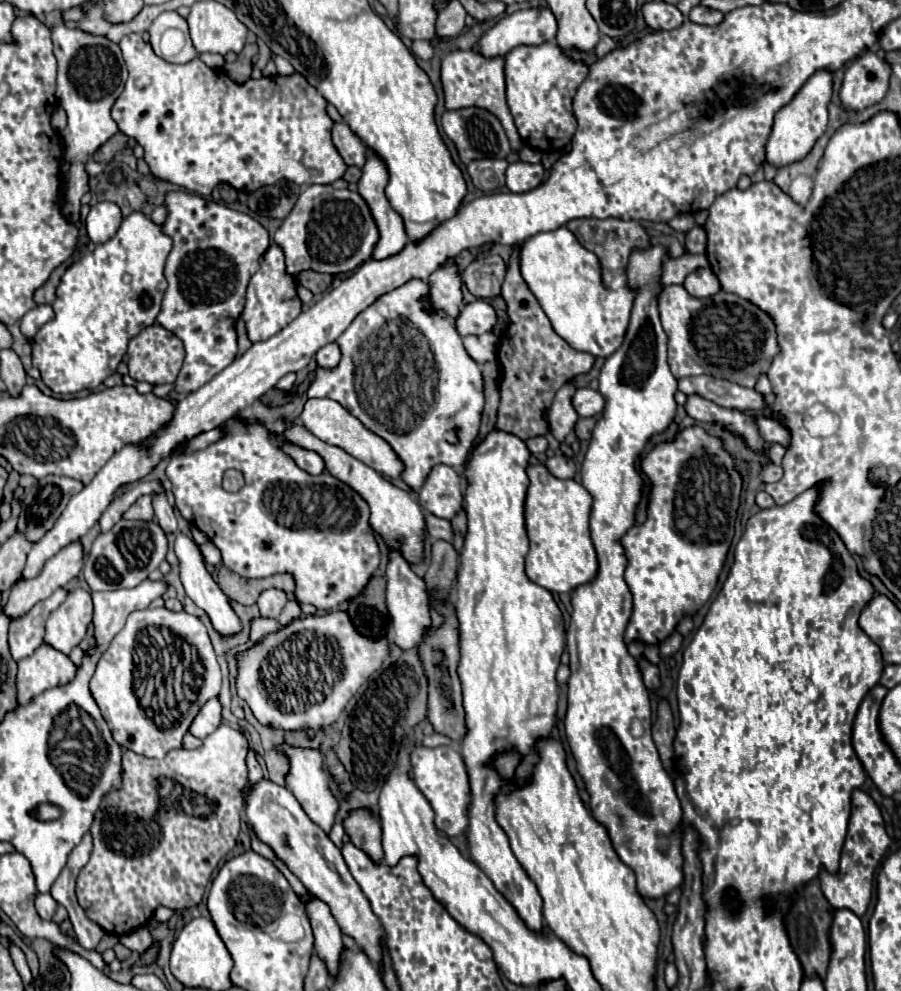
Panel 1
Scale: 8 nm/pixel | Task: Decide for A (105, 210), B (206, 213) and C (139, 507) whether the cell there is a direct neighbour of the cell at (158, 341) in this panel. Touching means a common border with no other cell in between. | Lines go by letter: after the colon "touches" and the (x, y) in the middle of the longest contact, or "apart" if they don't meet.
A: apart
B: touches (181, 343)
C: apart

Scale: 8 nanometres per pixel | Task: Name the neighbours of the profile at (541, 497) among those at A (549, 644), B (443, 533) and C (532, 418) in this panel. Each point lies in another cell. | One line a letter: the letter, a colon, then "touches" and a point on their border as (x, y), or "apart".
A: touches (529, 540)
B: apart
C: apart

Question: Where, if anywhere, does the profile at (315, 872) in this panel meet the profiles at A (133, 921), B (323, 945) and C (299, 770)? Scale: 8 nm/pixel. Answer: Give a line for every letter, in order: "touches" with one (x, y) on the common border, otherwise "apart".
A: touches (242, 799)
B: touches (329, 912)
C: touches (305, 811)

